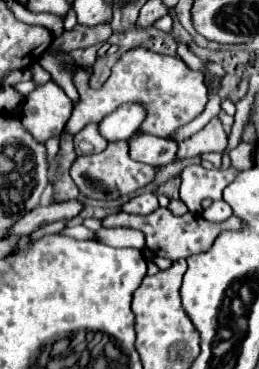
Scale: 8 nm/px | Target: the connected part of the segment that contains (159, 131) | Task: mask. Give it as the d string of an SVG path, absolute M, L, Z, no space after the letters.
M134 48L120 56L116 66L112 68L112 76L104 84L102 90L92 90L89 87L89 75L81 67L73 70L74 84L80 92L80 104L74 106L74 112L64 128L64 134L74 136L80 132L88 122L100 122L104 116L112 114L120 104L126 102L140 102L144 104L148 116L144 124L140 126L146 134L154 136L170 136L176 128L188 124L198 114L204 112L204 106L208 102L208 88L204 86L204 76L200 72L190 70L180 58L176 56L164 56L150 52L146 48Z

